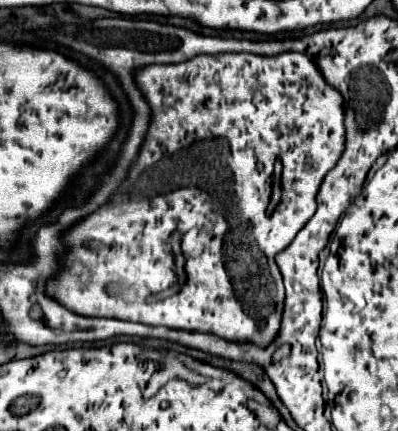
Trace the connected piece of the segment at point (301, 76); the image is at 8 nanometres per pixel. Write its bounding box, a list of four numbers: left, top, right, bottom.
[47,51,345,349]

